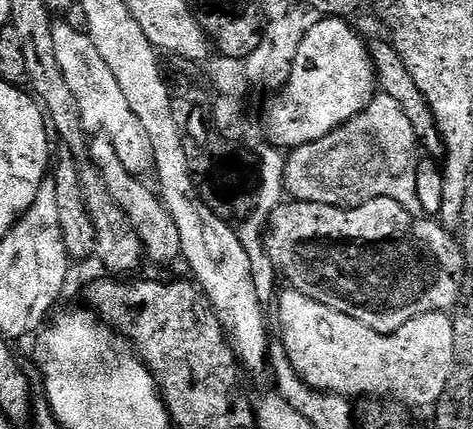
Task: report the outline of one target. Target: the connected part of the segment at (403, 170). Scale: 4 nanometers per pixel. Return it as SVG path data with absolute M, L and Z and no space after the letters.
M379 92L360 114L329 136L290 151L284 164L284 184L286 193L297 202L320 202L348 210L369 200L388 198L397 200L405 212L422 215L423 195L417 192L420 161L421 147L405 108L393 96Z

